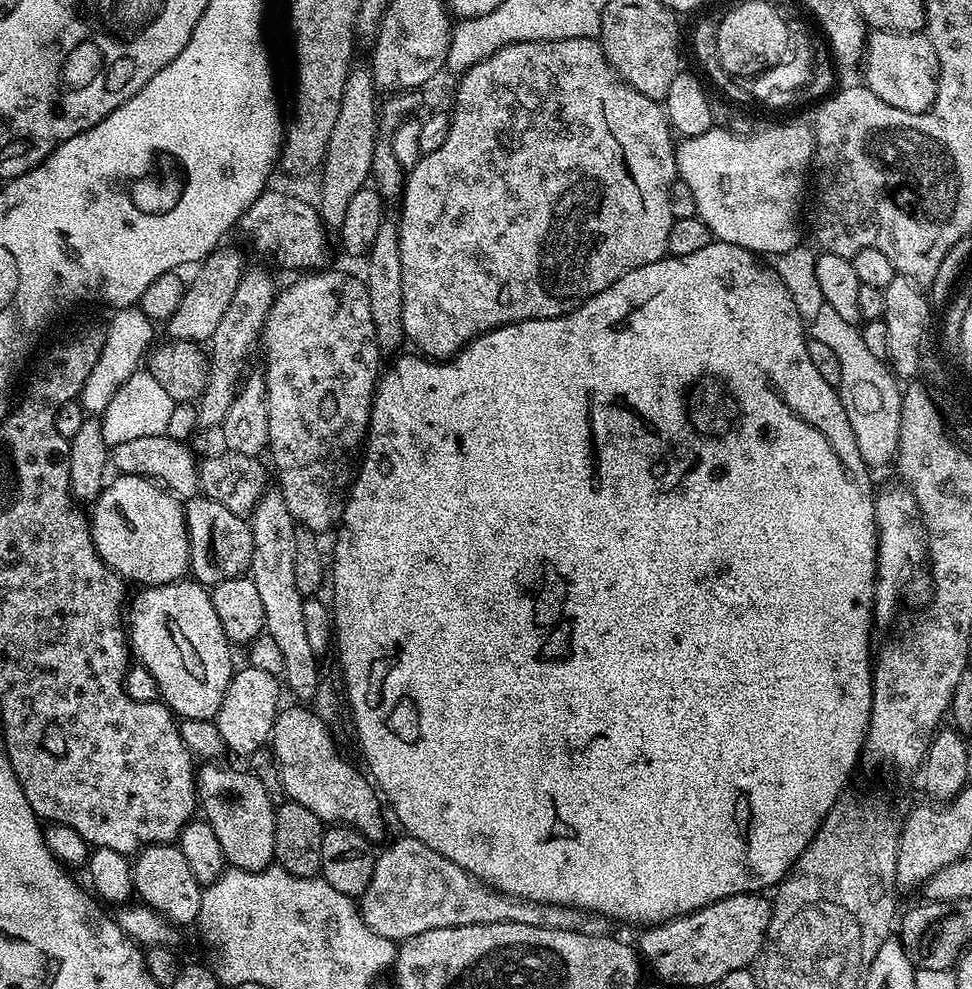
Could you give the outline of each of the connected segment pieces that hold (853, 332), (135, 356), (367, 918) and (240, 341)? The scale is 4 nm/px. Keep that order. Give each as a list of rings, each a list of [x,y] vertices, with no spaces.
[[[821,303],[819,307],[812,320],[810,316],[810,336],[830,346],[838,358],[842,369],[838,391],[846,418],[850,418],[850,430],[854,430],[854,442],[858,442],[858,450],[869,469],[877,470],[887,464],[889,467],[895,461],[898,450],[901,385],[889,365],[874,358],[874,353],[862,343],[862,334],[857,325],[844,321],[828,304]]]
[[[138,306],[117,309],[112,315],[114,316],[103,331],[104,340],[98,362],[86,376],[78,397],[82,409],[90,416],[103,415],[106,406],[110,404],[110,398],[138,370],[153,343],[155,323],[146,317]]]
[[[407,834],[401,835],[401,837],[401,840],[394,841],[384,853],[381,851],[377,855],[370,886],[358,900],[360,917],[366,922],[366,926],[370,926],[370,930],[374,930],[374,934],[378,934],[382,938],[403,942],[418,934],[426,934],[426,930],[438,930],[450,926],[470,926],[471,924],[525,924],[526,926],[542,926],[546,930],[574,930],[578,934],[594,934],[595,936],[603,936],[609,931],[610,921],[607,916],[600,916],[596,912],[585,912],[583,908],[572,908],[568,904],[539,904],[536,900],[523,900],[517,896],[499,892],[498,889],[492,888],[489,884],[483,884],[481,880],[474,878],[466,870],[462,870],[462,866],[454,866],[454,862],[450,862],[450,858],[442,858],[442,854],[438,854],[438,850],[430,850],[430,846],[426,846],[426,842],[418,842],[413,836]]]
[[[245,271],[238,282],[238,290],[234,290],[234,294],[230,297],[230,306],[226,306],[226,311],[222,313],[222,322],[218,322],[218,330],[214,330],[206,348],[210,357],[210,371],[206,390],[198,401],[201,429],[216,430],[221,427],[223,419],[226,418],[227,408],[234,402],[238,385],[241,383],[240,371],[244,368],[244,359],[251,354],[255,344],[257,347],[268,312],[272,309],[272,303],[276,301],[277,295],[275,278],[267,276],[264,272]]]

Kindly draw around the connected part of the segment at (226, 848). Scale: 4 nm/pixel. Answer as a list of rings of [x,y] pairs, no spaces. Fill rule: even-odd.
[[[204,762],[196,774],[196,798],[203,819],[213,828],[222,846],[225,861],[247,872],[261,872],[276,859],[274,826],[277,805],[272,803],[266,786],[251,770],[227,768],[224,762]]]

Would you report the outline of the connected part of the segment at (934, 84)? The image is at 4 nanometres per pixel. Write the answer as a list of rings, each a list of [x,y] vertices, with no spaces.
[[[873,31],[864,45],[863,68],[863,83],[880,99],[881,104],[907,112],[924,112],[932,106],[938,90],[940,63],[934,46],[923,31]]]

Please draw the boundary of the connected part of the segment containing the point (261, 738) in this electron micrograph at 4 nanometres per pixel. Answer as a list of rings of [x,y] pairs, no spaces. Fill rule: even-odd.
[[[251,666],[243,667],[233,671],[230,686],[226,686],[226,694],[222,694],[222,706],[218,706],[215,718],[225,749],[229,753],[237,752],[240,758],[248,757],[251,752],[265,747],[271,741],[276,714],[282,707],[282,684],[277,676]]]

